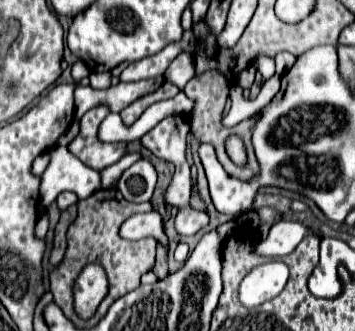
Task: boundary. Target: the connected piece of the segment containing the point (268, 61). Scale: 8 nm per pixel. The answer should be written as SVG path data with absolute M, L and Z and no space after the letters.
M260 56L260 58L254 60L254 66L256 66L256 70L258 70L266 80L274 76L274 60L272 60L272 58Z

